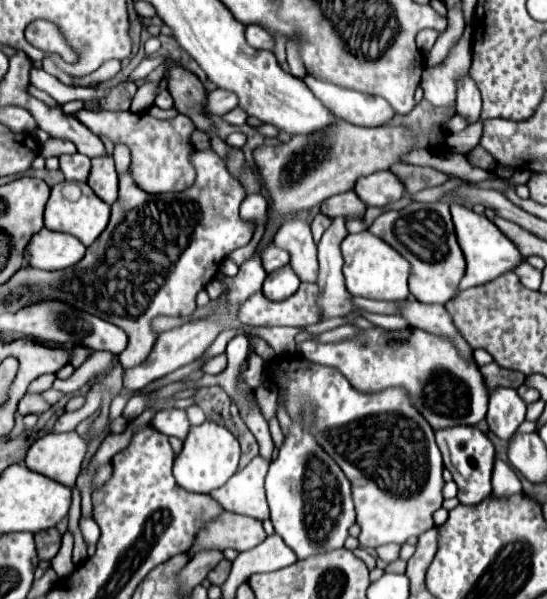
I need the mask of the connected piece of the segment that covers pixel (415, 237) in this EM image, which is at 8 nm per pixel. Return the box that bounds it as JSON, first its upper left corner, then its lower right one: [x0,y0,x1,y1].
[369,202,465,304]

